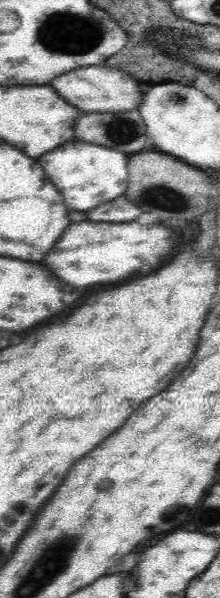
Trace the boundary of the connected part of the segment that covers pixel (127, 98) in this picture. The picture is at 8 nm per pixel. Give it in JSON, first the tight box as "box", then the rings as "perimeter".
{"box":[52,68,146,113],"perimeter":[[[80,68],[74,72],[68,72],[64,76],[58,76],[52,80],[52,88],[68,100],[72,106],[78,106],[80,110],[86,113],[123,113],[133,110],[139,110],[143,98],[146,96],[144,91],[140,91],[138,82],[132,80],[126,72],[120,72],[116,68]]]}

